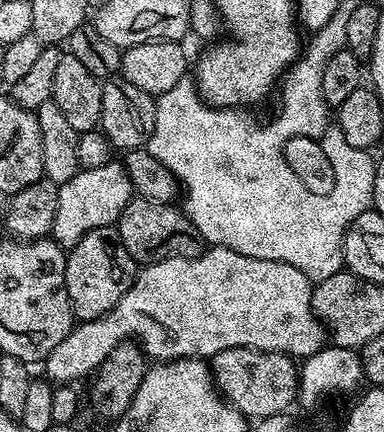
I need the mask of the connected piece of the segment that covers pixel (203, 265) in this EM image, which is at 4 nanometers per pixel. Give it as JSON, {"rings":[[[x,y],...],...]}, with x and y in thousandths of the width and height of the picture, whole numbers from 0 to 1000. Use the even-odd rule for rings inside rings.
{"rings":[[[578,572],[531,574],[521,595],[453,595],[451,600],[411,604],[365,620],[354,630],[352,653],[341,657],[336,674],[326,674],[326,683],[315,683],[305,711],[294,711],[281,725],[253,736],[250,743],[206,743],[185,759],[180,775],[169,775],[169,785],[159,785],[159,794],[148,794],[148,803],[138,803],[138,813],[122,824],[117,838],[117,852],[122,852],[120,880],[133,887],[206,887],[214,873],[227,870],[229,875],[237,866],[245,866],[247,856],[258,852],[258,843],[284,822],[284,813],[294,813],[294,803],[336,787],[354,792],[375,819],[406,838],[471,833],[482,826],[544,831],[555,822],[565,822],[565,813],[586,813],[607,803],[677,808],[693,817],[742,817],[760,831],[805,829],[828,808],[844,806],[846,799],[844,752],[820,731],[818,711],[810,706],[813,667],[815,653],[773,618],[753,618],[747,609],[721,609],[701,600],[659,600],[648,590],[628,590],[617,581]]]}

